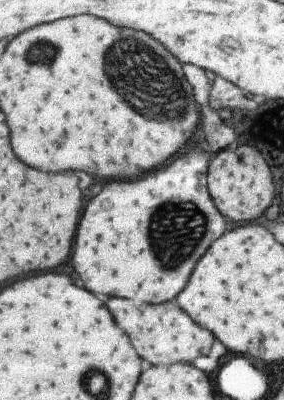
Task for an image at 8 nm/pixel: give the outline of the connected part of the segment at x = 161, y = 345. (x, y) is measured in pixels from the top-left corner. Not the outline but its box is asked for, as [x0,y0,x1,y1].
[114,297,214,366]

